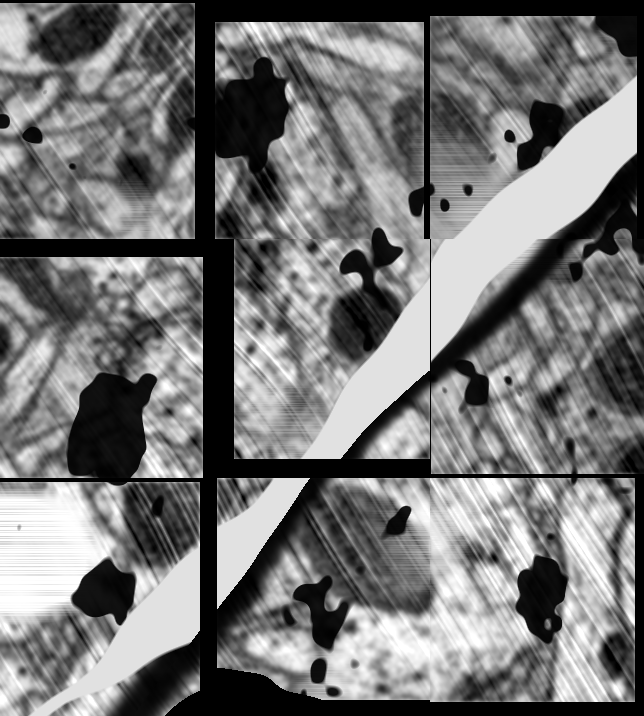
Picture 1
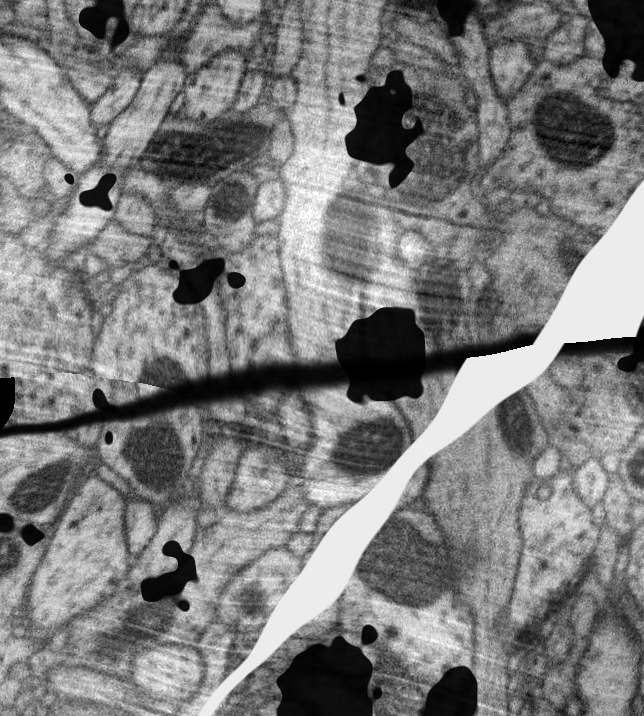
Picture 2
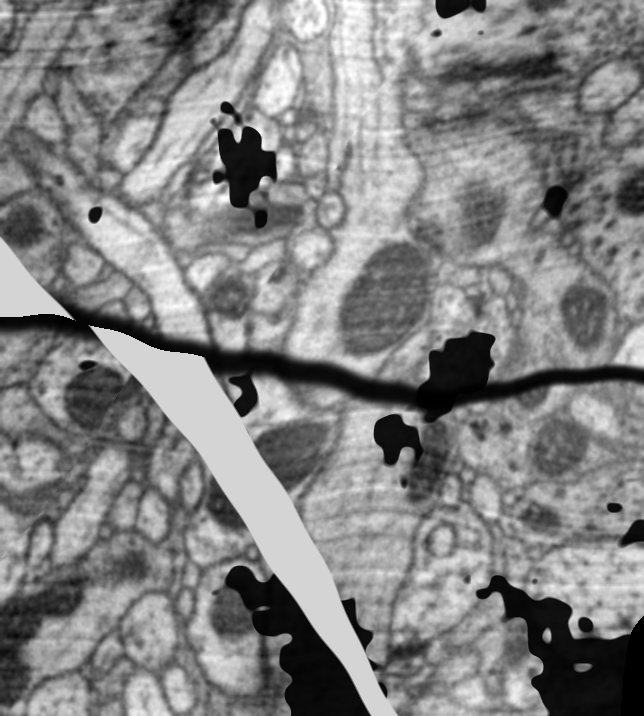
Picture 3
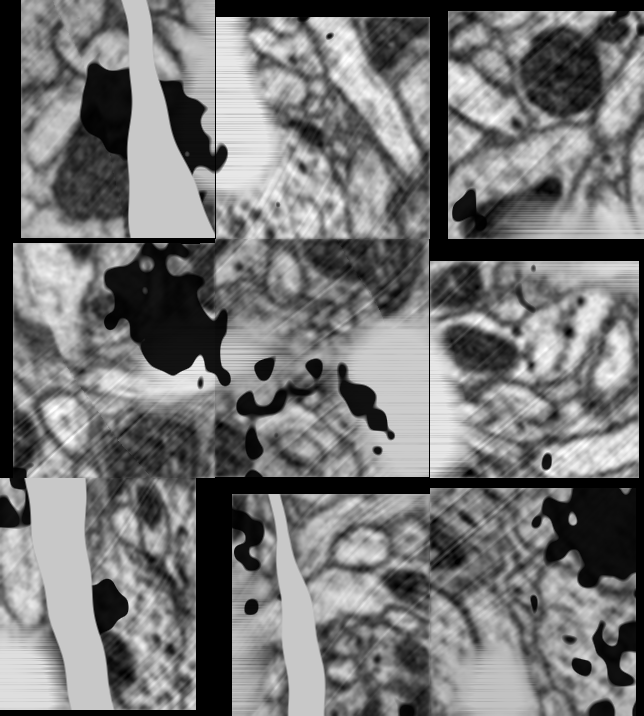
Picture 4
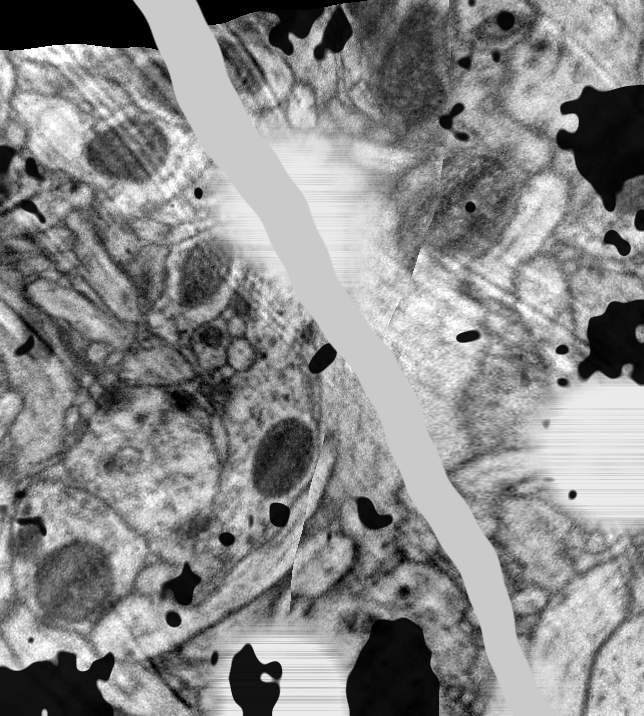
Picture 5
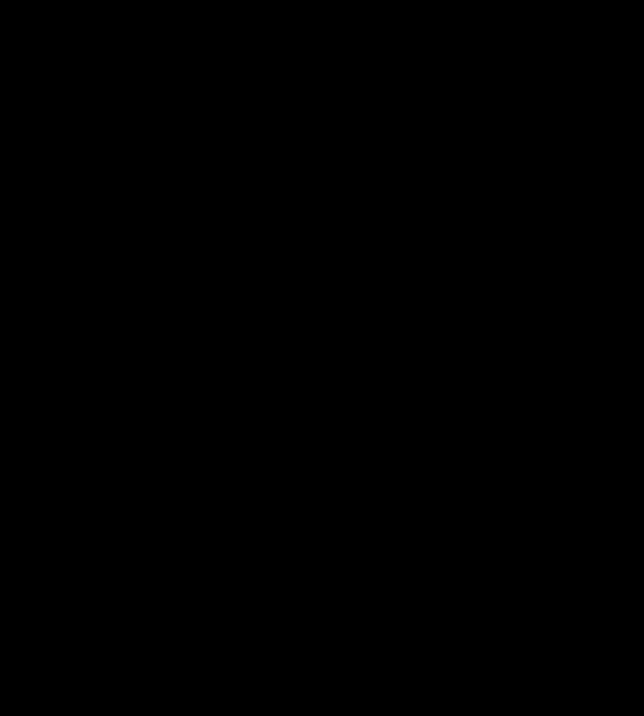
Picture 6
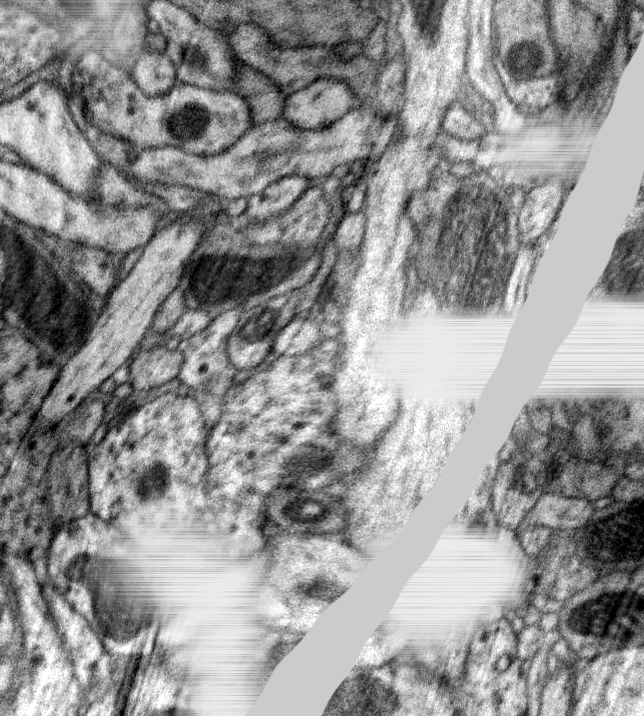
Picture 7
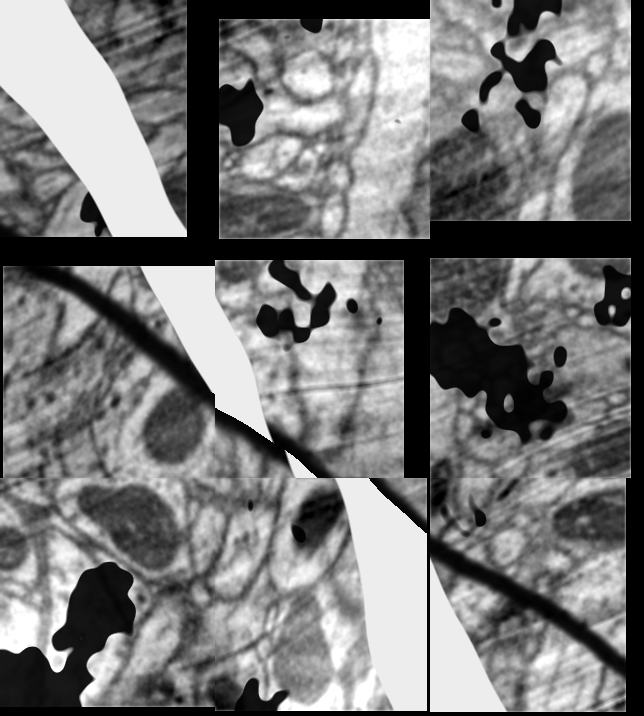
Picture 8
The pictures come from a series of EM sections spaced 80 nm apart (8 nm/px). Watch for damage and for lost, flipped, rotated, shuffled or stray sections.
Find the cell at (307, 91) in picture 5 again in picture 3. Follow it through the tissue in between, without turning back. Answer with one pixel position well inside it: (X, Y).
(282, 77)

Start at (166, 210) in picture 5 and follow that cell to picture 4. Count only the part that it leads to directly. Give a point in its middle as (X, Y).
(474, 414)

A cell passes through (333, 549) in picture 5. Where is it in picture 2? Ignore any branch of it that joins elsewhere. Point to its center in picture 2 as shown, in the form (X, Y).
(368, 452)

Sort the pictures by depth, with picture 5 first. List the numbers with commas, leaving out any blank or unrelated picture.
5, 1, 4, 7, 8, 2, 3

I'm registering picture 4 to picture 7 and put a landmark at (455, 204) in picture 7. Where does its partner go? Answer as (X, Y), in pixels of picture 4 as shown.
(181, 426)

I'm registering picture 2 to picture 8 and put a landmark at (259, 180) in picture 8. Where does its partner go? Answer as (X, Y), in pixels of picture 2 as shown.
(210, 111)

